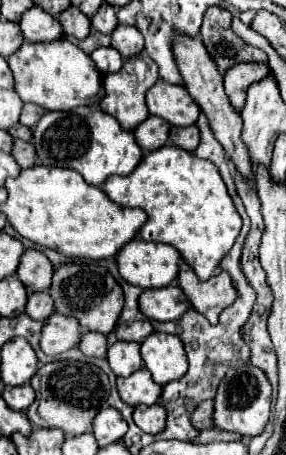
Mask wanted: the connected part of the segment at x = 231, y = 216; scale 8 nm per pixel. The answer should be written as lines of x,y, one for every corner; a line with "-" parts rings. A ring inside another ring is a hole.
172,144
146,154
130,176
108,178
102,190
118,206
138,206
146,210
148,222
140,228
140,236
174,246
200,280
208,280
214,274
242,228
242,218
218,168
210,160
200,160
192,152

